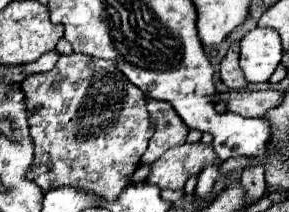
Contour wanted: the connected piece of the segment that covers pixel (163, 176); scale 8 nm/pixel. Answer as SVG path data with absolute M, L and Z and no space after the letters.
M198 142L198 144L182 144L174 146L164 156L158 158L158 162L152 164L152 172L148 176L148 182L158 184L160 190L172 188L184 188L186 180L194 174L200 174L208 164L216 160L212 146Z

